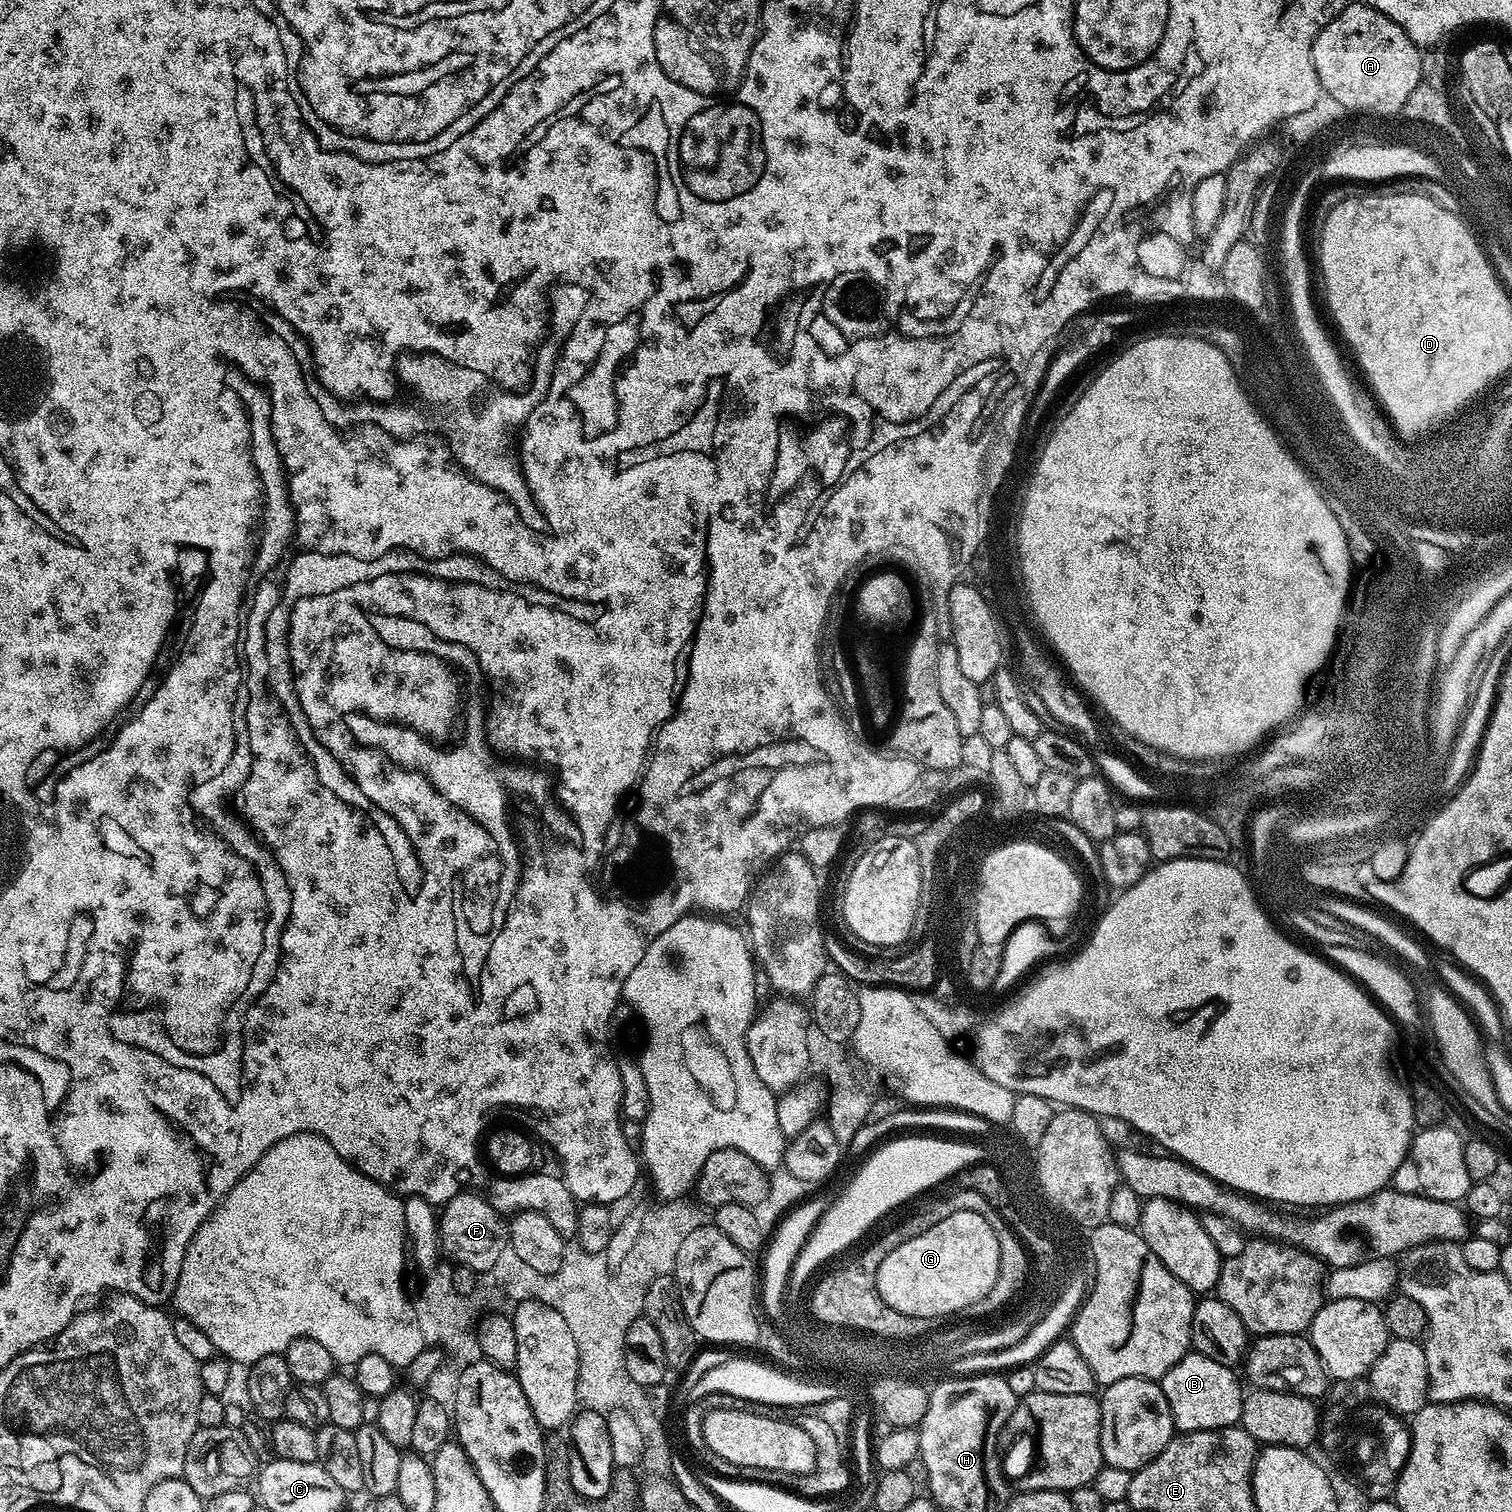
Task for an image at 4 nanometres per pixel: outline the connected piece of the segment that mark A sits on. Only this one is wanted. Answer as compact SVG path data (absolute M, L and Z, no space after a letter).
M1363 2L1345 3L1344 9L1324 27L1312 47L1314 70L1320 79L1320 87L1333 101L1344 100L1345 104L1356 104L1356 108L1370 108L1375 112L1390 112L1408 95L1414 83L1420 81L1422 62L1414 42L1407 37L1407 31L1388 23L1383 16L1377 16L1376 9Z

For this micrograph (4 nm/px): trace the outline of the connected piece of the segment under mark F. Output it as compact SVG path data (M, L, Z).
M461 1190L439 1209L439 1251L453 1265L471 1268L477 1274L488 1274L500 1256L505 1255L506 1220L503 1215L493 1211L492 1205L481 1193L479 1196L468 1191Z

